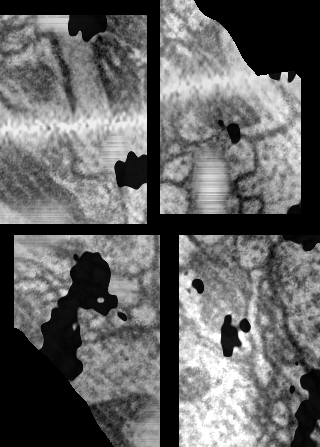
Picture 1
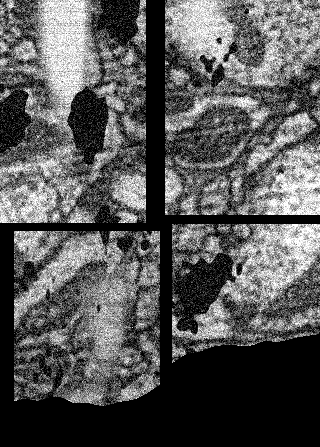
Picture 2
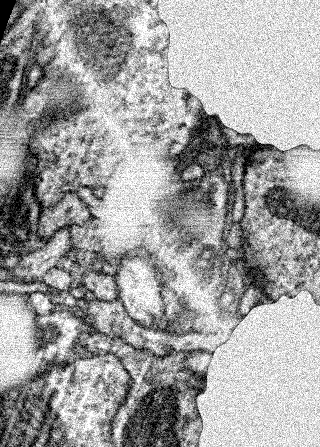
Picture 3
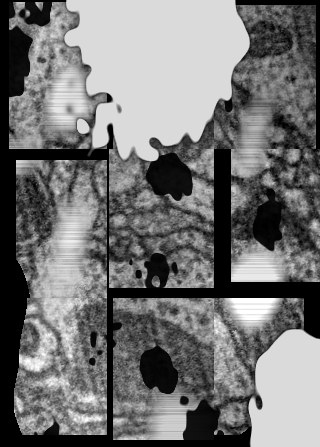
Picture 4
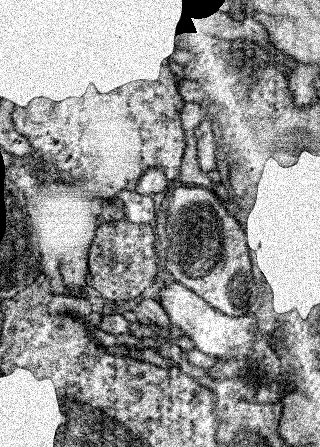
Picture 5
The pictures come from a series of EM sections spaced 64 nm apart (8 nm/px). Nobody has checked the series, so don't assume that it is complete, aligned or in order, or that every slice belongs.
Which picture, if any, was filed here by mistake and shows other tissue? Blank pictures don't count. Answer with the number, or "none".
none

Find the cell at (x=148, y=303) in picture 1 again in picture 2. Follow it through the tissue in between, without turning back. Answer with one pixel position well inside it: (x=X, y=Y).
(x=176, y=76)

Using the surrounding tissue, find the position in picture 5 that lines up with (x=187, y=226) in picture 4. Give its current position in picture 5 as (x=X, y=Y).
(x=176, y=343)

